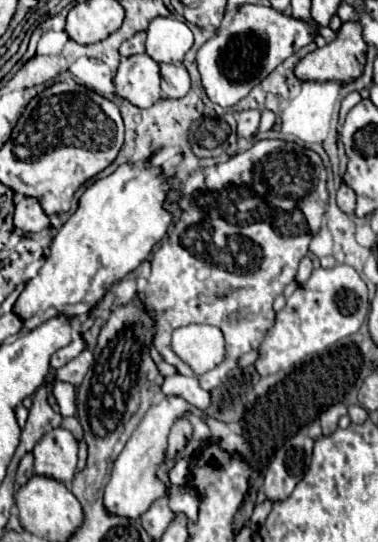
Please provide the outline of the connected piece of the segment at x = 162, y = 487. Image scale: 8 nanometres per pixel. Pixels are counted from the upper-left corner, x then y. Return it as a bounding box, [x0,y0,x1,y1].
[103,396,201,518]

